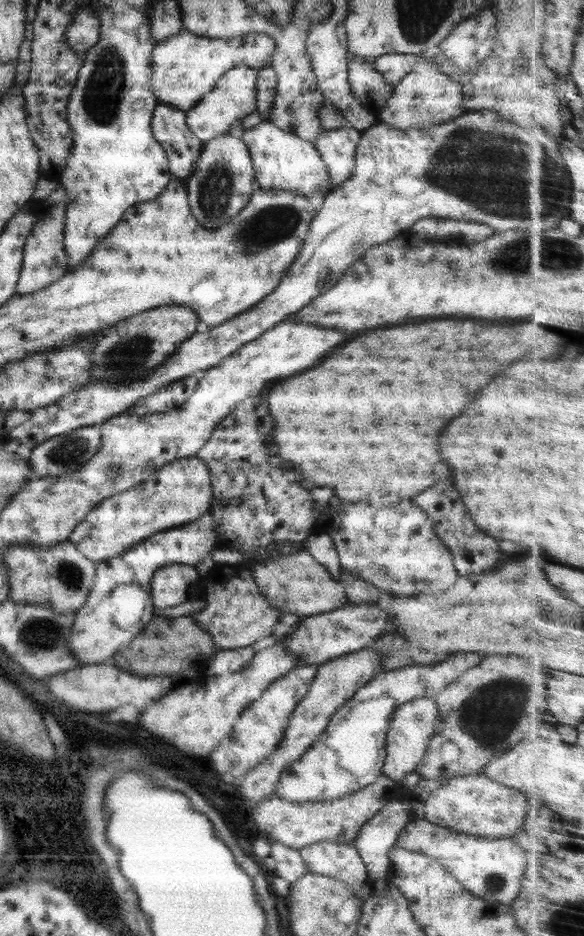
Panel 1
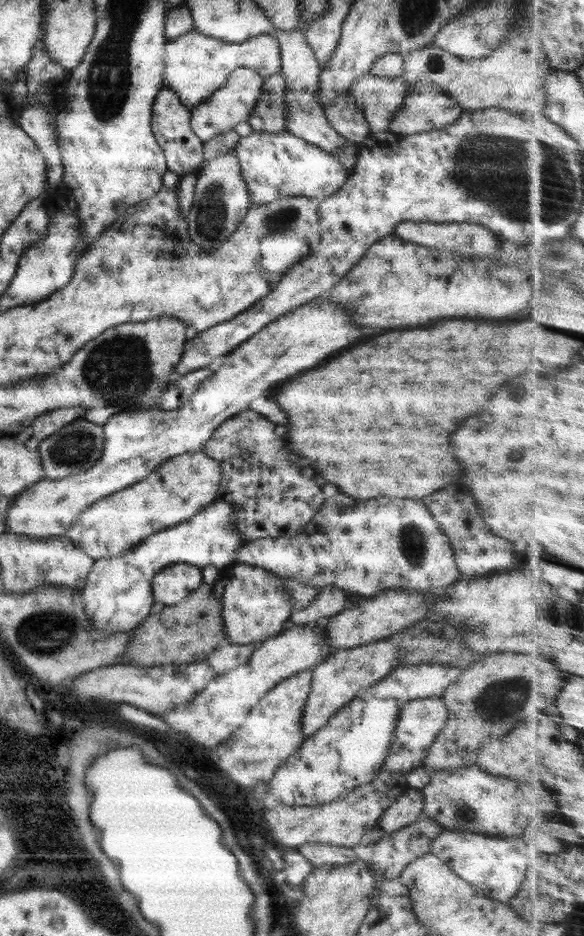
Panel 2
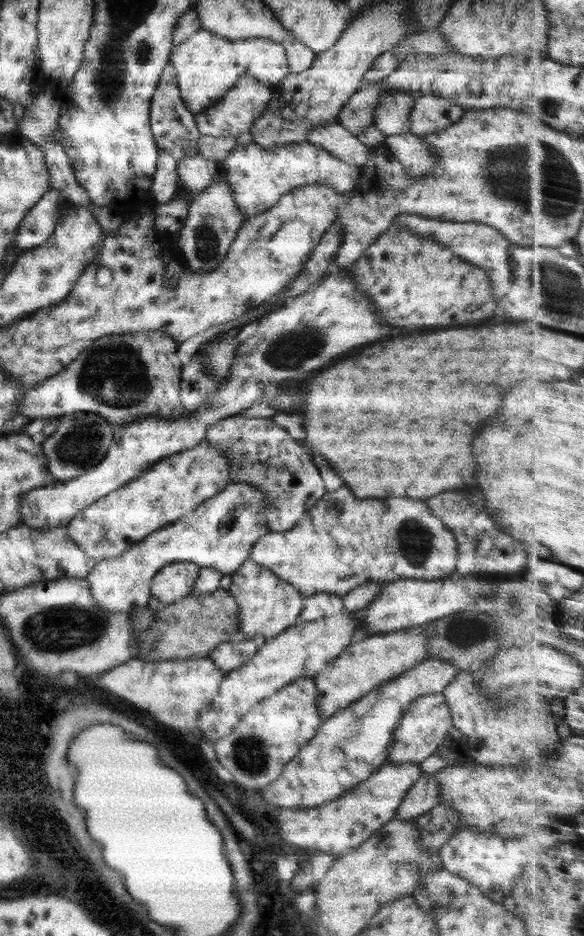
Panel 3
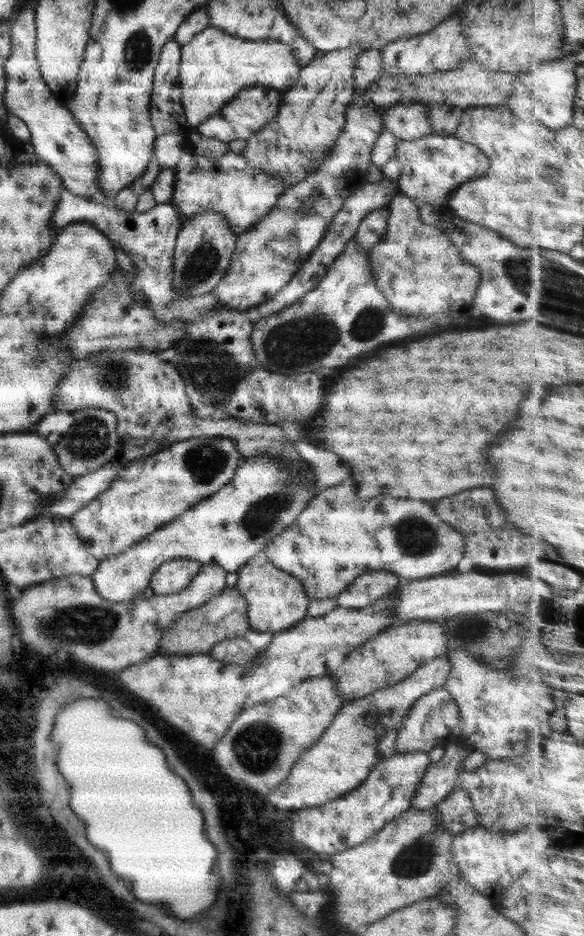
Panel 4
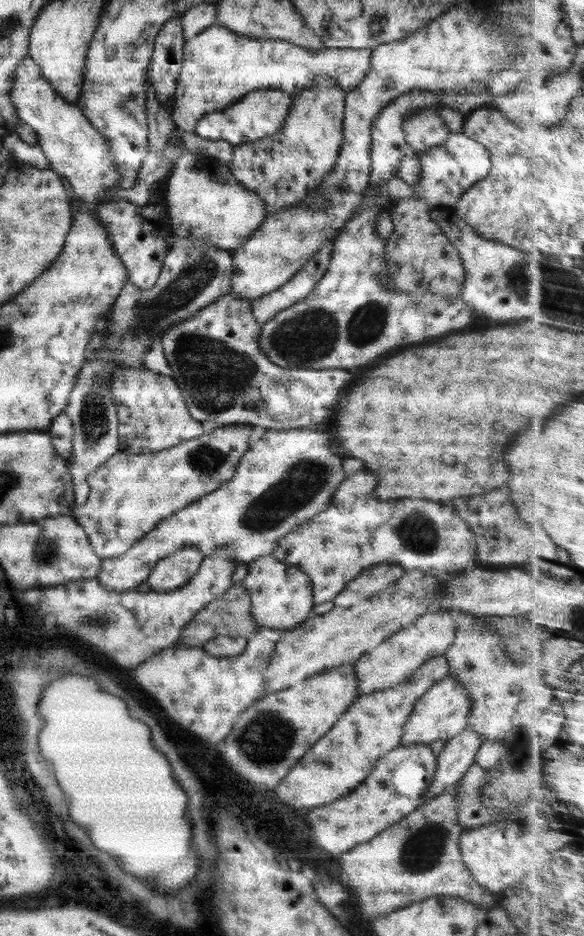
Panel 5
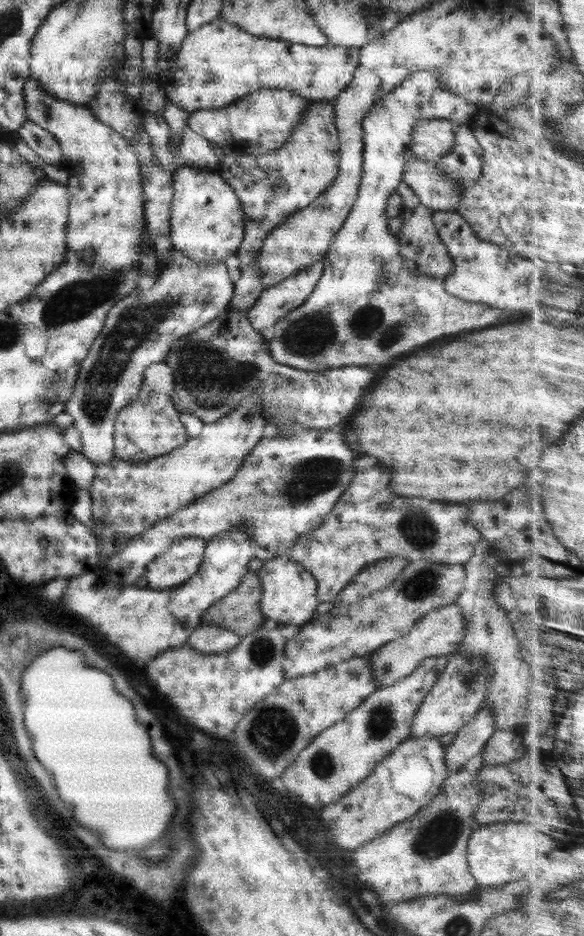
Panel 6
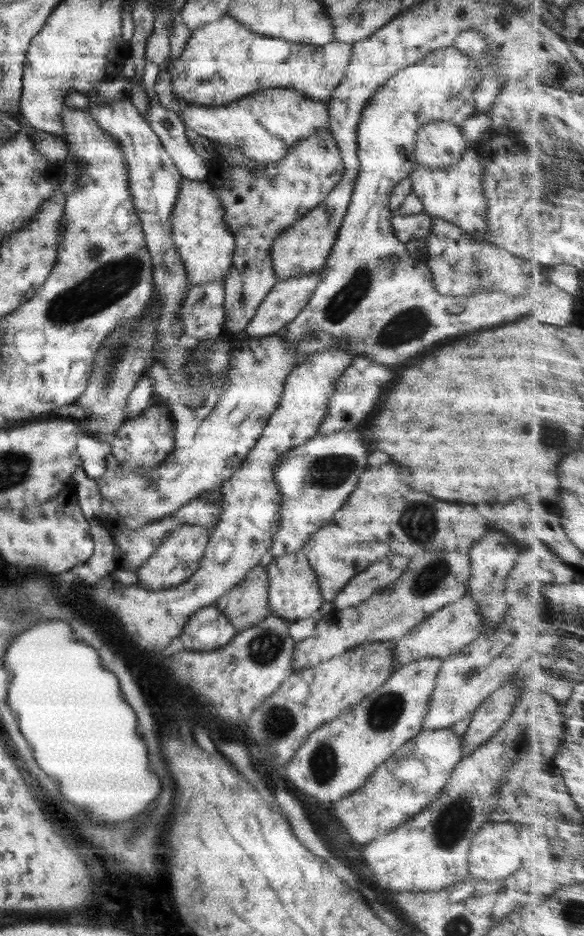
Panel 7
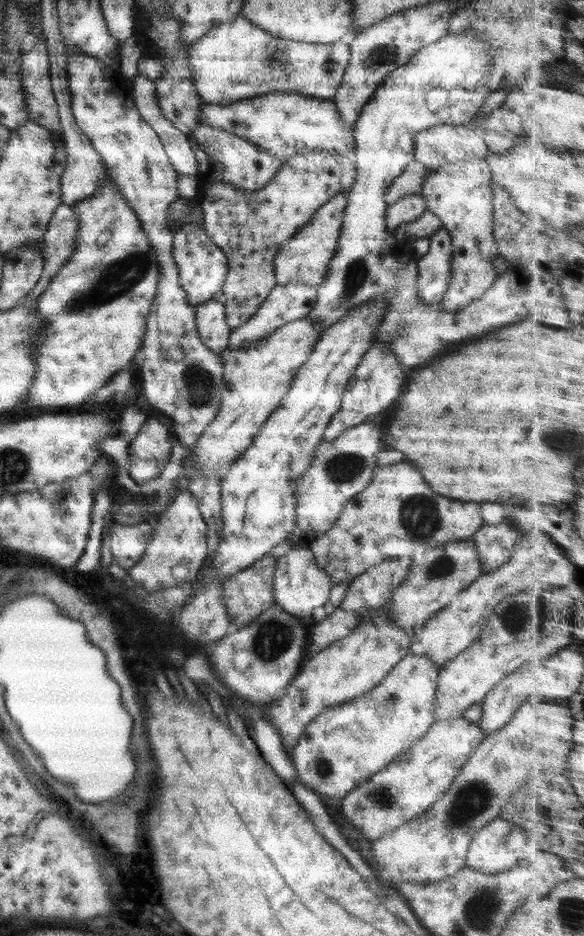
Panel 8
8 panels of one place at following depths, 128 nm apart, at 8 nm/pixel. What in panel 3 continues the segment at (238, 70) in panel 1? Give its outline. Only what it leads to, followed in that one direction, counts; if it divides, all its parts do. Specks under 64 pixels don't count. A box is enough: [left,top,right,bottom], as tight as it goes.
[194,76,271,136]

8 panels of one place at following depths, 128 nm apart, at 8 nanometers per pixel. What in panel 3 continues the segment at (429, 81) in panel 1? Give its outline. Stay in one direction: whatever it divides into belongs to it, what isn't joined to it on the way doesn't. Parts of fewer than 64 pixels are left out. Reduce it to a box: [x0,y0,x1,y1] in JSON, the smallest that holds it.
[408,96,464,137]

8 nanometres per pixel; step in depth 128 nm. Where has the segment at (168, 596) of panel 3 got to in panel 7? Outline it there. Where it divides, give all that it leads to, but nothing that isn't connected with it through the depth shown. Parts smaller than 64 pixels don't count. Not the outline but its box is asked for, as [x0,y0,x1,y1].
[134,523,208,591]

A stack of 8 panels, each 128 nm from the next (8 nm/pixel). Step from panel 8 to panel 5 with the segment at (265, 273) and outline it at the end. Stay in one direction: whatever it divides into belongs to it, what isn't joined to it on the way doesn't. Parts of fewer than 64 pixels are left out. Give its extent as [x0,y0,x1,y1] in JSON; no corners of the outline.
[230,76,344,213]

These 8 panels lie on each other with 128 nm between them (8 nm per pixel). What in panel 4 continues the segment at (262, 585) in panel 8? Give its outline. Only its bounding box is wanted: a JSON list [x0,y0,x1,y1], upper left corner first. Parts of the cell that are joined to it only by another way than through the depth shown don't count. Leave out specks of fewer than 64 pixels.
[155,587,250,655]

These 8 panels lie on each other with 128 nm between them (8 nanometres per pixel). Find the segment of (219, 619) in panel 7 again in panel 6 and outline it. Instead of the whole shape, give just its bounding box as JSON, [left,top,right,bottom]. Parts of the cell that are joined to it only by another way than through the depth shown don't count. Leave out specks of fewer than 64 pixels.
[186,623,240,655]

